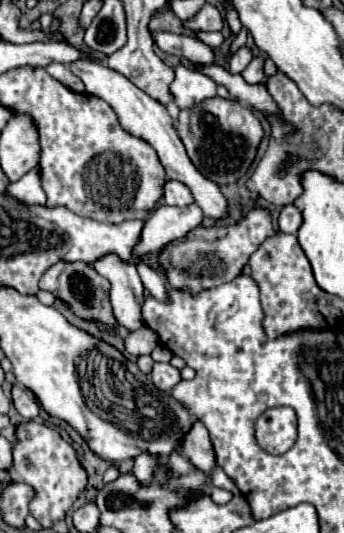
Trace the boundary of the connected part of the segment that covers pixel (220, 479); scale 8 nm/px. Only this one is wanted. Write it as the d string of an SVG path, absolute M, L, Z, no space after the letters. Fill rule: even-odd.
M215 467L211 481L213 481L213 485L215 485L215 487L219 487L219 489L227 489L227 491L231 491L233 495L237 495L237 493L239 493L239 489L235 487L235 483L225 475L225 471L223 471L221 467Z

